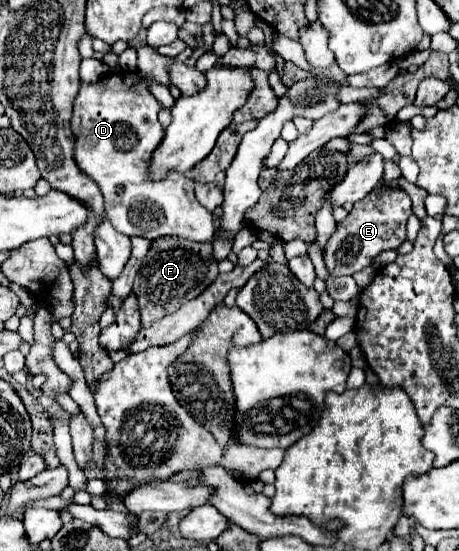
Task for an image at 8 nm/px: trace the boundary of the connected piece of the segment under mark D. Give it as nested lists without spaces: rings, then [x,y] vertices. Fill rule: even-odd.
[[[146,45],[138,49],[136,71],[122,75],[122,77],[114,75],[114,77],[102,77],[94,83],[80,83],[80,91],[74,99],[74,109],[72,109],[72,119],[70,119],[70,129],[76,137],[74,161],[80,167],[80,171],[88,175],[100,187],[106,199],[106,217],[116,227],[116,231],[122,231],[128,237],[138,235],[138,237],[158,239],[166,235],[178,235],[190,241],[212,241],[214,231],[216,231],[214,217],[206,207],[202,207],[196,201],[194,179],[180,175],[180,173],[170,173],[164,181],[148,181],[146,177],[148,161],[164,137],[164,129],[158,121],[158,111],[162,109],[162,105],[150,93],[150,85],[154,81],[170,85],[170,75],[166,67],[170,67],[172,61],[174,61],[172,57],[164,57]]]

